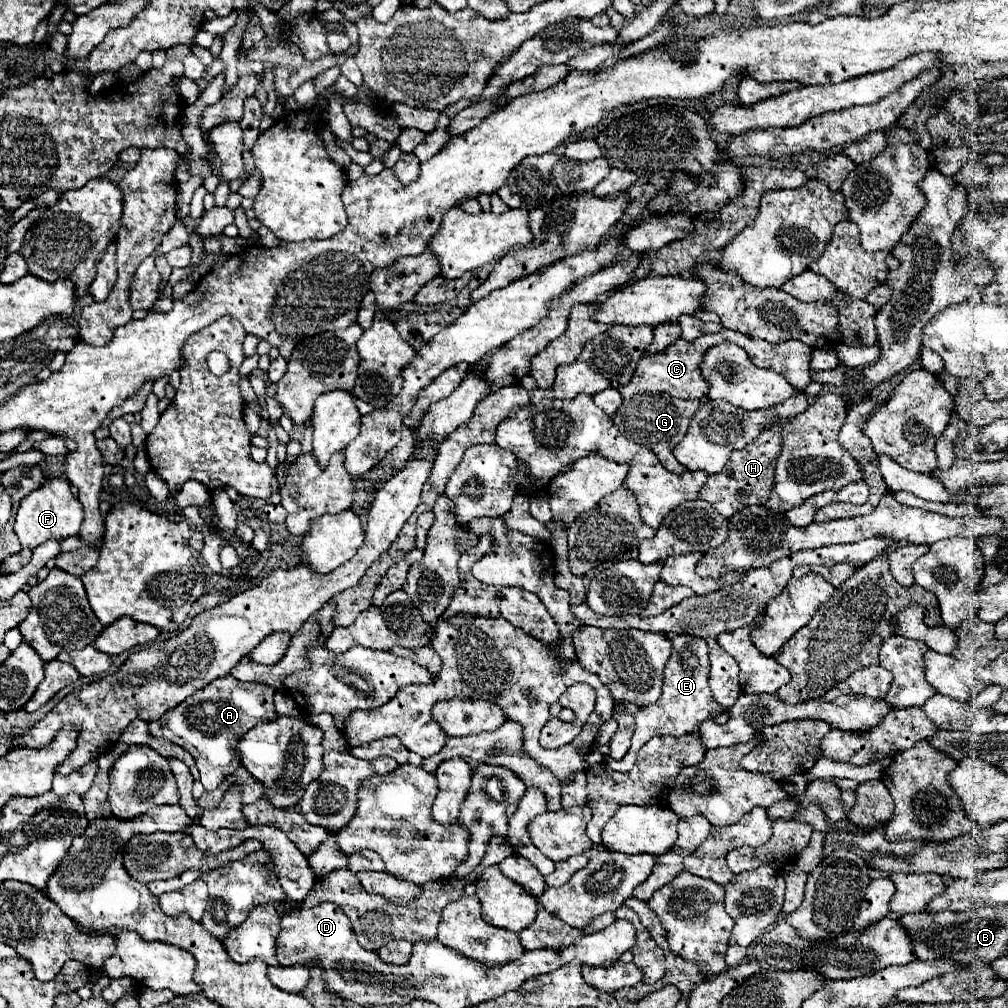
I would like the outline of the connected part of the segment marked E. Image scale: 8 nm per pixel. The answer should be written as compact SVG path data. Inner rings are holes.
M674 636L672 648L674 648L672 656L664 668L662 696L654 704L642 706L636 712L636 730L632 736L632 746L630 746L628 754L622 760L612 760L612 758L606 760L606 764L612 770L628 772L636 762L638 750L654 736L692 734L704 720L710 720L714 714L724 710L724 708L720 708L720 704L716 704L716 700L712 698L712 692L708 688L708 648L706 648L704 640L696 640L696 636Z

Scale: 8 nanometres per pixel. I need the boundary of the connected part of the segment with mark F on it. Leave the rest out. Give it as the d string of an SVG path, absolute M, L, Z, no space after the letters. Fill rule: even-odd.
M48 478L48 482L40 490L30 492L22 500L18 514L16 514L14 530L20 538L22 548L34 550L36 546L44 544L46 540L64 540L64 538L76 536L80 532L82 520L84 520L84 508L78 502L78 498L72 496L70 484L60 478Z

